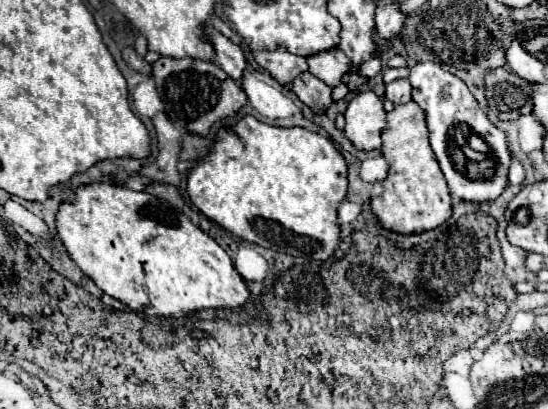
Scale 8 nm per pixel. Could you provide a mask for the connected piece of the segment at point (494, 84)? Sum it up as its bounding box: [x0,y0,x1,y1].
[485,68,531,120]

